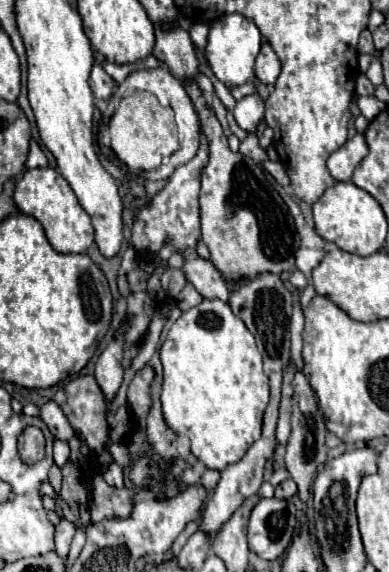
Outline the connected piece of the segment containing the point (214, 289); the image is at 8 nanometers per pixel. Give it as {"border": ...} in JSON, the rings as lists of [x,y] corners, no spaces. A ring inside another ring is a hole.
{"border":[[[184,251],[184,275],[190,283],[194,283],[196,291],[204,297],[204,299],[220,299],[220,301],[228,301],[230,289],[228,289],[228,281],[224,279],[224,275],[220,275],[220,271],[210,263],[198,257],[196,251]]]}

